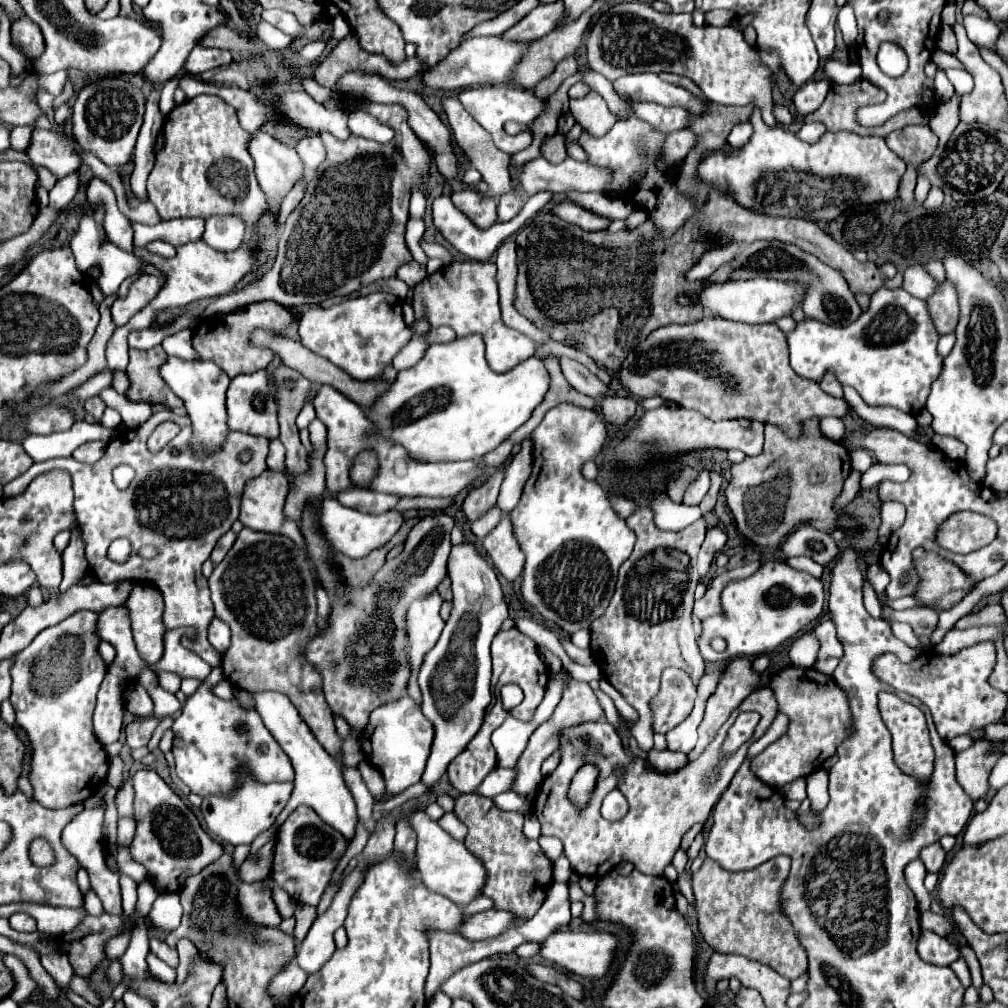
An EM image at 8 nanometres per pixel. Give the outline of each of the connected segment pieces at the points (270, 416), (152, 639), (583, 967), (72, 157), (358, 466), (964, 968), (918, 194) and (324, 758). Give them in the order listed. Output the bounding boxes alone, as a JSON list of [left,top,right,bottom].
[[226,370,278,440],[126,584,164,664],[540,932,618,978],[26,128,82,180],[350,450,378,488],[950,958,972,988],[914,175,931,205],[254,692,358,840]]

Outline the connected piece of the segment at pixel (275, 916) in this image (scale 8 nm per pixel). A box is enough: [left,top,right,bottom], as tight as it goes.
[238,882,282,926]

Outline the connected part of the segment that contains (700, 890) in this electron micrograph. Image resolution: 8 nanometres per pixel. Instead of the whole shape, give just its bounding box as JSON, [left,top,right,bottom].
[694,856,808,980]

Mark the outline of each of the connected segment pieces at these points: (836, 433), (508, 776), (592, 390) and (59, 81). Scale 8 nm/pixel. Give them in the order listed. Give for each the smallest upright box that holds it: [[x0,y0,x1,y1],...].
[[820,417,845,441],[476,768,514,796],[560,358,608,398],[34,72,66,96]]

